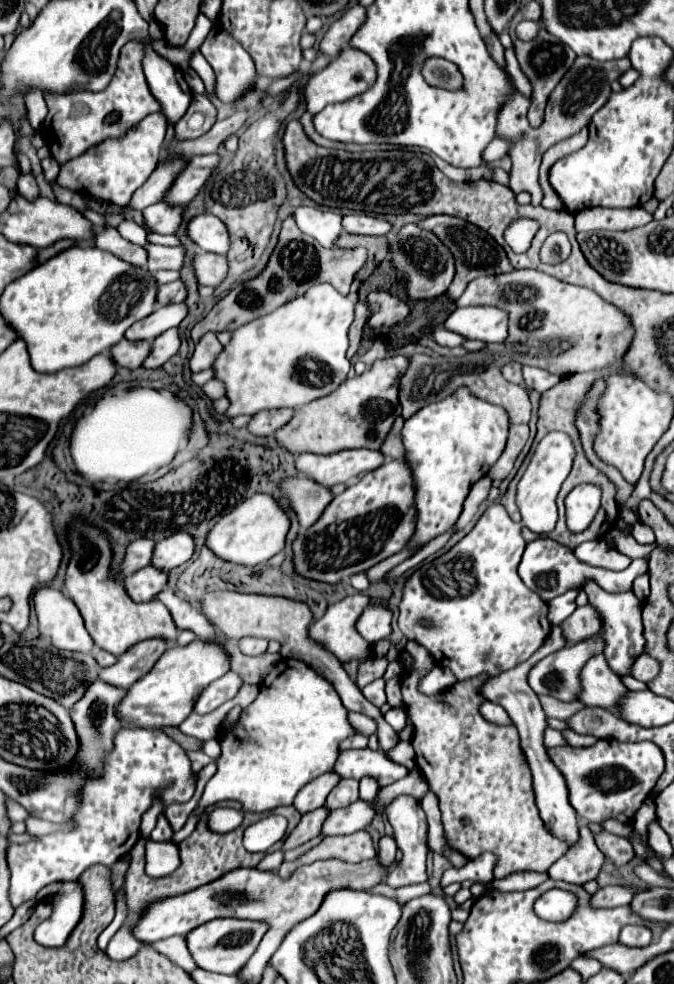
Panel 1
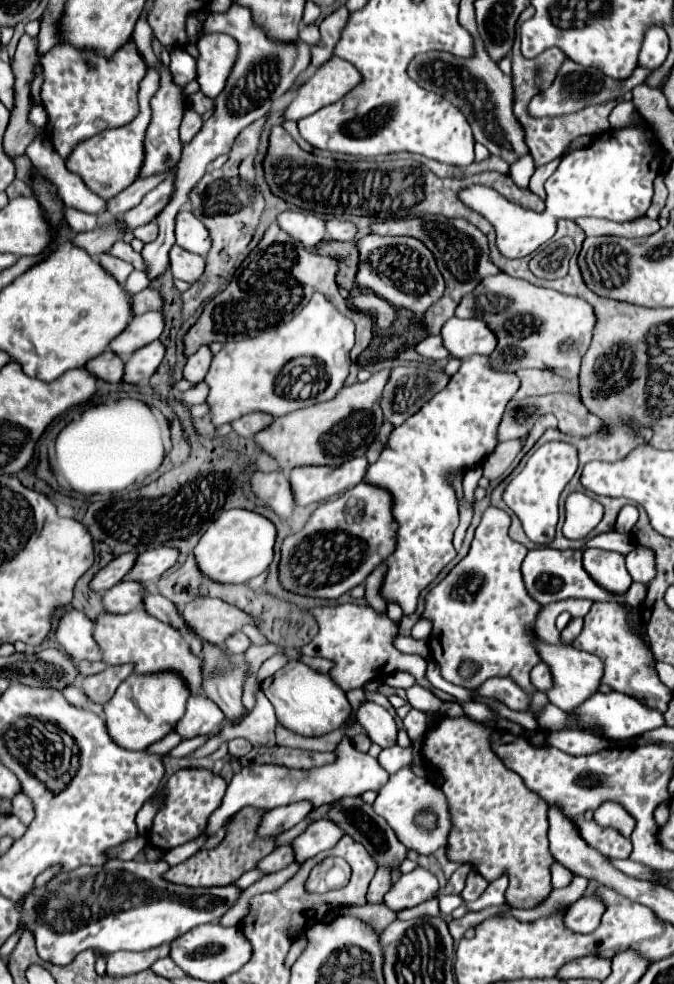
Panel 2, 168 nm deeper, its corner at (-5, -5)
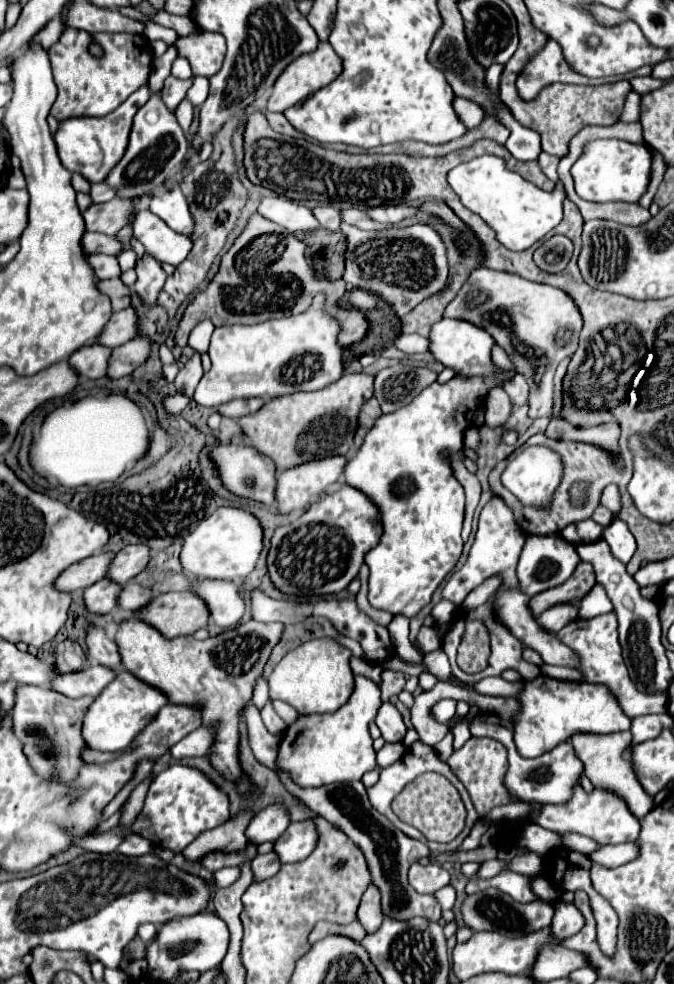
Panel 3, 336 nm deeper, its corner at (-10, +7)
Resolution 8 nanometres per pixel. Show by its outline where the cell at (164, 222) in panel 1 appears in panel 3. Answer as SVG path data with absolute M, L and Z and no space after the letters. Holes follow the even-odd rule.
M150 209L140 211L134 219L134 237L150 251L158 261L178 267L192 251L190 237L176 235L160 217Z

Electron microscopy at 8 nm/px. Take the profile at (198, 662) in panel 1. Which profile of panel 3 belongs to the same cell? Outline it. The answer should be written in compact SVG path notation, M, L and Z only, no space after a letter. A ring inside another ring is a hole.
M120 671L116 679L94 699L92 707L86 713L86 719L82 725L86 745L96 751L128 749L132 741L150 725L150 721L164 705L168 705L168 697L160 689L140 681L128 671Z

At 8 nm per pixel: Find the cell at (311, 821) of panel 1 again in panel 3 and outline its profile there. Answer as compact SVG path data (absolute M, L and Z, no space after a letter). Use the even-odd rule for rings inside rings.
M270 851L266 855L256 855L254 861L252 861L252 871L254 871L256 881L272 877L274 873L278 873L280 867L282 867L282 863L280 863L280 859L276 857L274 851Z

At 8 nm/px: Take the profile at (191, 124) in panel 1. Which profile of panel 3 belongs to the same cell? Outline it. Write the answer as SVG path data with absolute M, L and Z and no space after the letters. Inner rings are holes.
M184 99L184 101L176 107L176 117L178 117L182 129L188 131L190 125L192 125L192 119L194 119L194 105L192 105L188 99Z

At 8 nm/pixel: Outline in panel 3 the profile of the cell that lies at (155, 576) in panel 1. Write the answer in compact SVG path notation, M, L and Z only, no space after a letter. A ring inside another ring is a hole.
M106 577L84 589L84 603L86 603L88 611L92 611L96 615L106 615L116 607L120 591L122 591L122 587L116 581Z

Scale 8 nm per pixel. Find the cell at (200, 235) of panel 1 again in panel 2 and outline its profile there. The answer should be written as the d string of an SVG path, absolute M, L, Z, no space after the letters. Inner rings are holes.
M181 209L175 217L175 241L185 251L203 255L211 247L211 239L203 223L187 209Z

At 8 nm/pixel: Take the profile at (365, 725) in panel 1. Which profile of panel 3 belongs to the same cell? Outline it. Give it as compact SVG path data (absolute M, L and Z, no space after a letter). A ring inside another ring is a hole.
M274 701L274 711L284 719L286 725L292 725L300 717L300 713L294 707L290 707L288 703L284 703L284 701Z

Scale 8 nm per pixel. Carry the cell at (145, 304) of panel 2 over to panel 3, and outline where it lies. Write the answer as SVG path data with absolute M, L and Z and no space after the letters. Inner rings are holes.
M112 279L112 281L102 281L98 283L100 291L106 293L112 299L112 309L114 311L122 311L126 307L130 307L132 303L132 289L128 289L122 279Z

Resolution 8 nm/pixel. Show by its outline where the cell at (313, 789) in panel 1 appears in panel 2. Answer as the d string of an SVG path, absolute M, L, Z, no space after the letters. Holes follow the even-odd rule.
M297 801L297 803L285 805L285 807L275 807L275 809L267 811L261 817L257 837L261 837L261 839L263 837L275 837L275 835L291 829L293 825L303 821L311 809L313 807L309 801Z

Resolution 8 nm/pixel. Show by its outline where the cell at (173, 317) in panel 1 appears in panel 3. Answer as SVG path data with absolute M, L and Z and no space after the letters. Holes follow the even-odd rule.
M128 307L124 311L118 311L112 315L112 319L104 327L104 333L100 335L98 341L102 345L114 349L114 347L124 345L126 341L134 339L138 335L138 327L140 327L140 317L132 307Z

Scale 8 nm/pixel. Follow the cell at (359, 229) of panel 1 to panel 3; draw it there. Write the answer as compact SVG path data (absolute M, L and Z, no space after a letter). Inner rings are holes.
M320 205L320 207L314 207L314 215L316 215L316 219L320 221L320 225L324 229L330 229L330 231L340 229L340 223L342 223L340 209L330 207L330 205Z

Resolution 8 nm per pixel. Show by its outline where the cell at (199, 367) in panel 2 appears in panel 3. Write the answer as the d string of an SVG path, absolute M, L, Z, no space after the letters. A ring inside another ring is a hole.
M194 353L194 355L190 357L190 361L182 367L182 371L178 373L178 377L176 377L176 381L174 381L176 389L178 389L182 395L192 397L198 381L202 379L202 359L200 359L200 357L202 357L200 353Z

